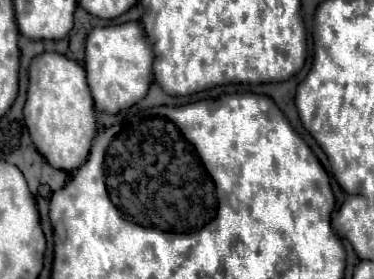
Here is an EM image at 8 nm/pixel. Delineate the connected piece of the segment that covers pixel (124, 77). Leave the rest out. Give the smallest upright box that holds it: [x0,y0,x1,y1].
[85,21,153,113]

